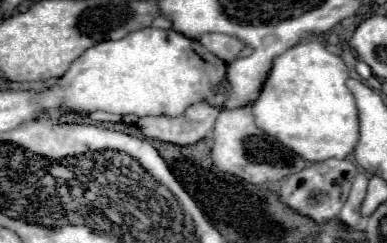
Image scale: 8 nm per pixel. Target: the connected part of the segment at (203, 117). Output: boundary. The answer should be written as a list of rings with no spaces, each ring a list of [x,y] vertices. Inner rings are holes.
[[[201,102],[191,106],[179,118],[165,116],[145,116],[139,118],[137,126],[145,138],[153,138],[159,142],[171,142],[177,146],[193,146],[203,140],[211,130],[219,110]]]

